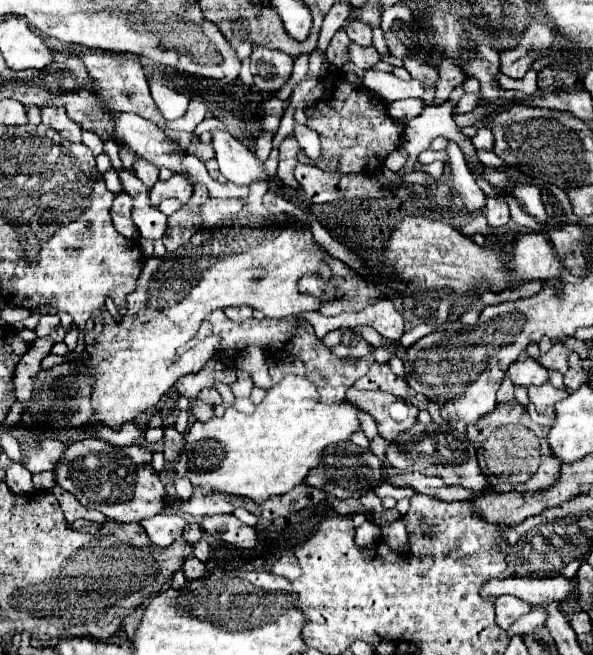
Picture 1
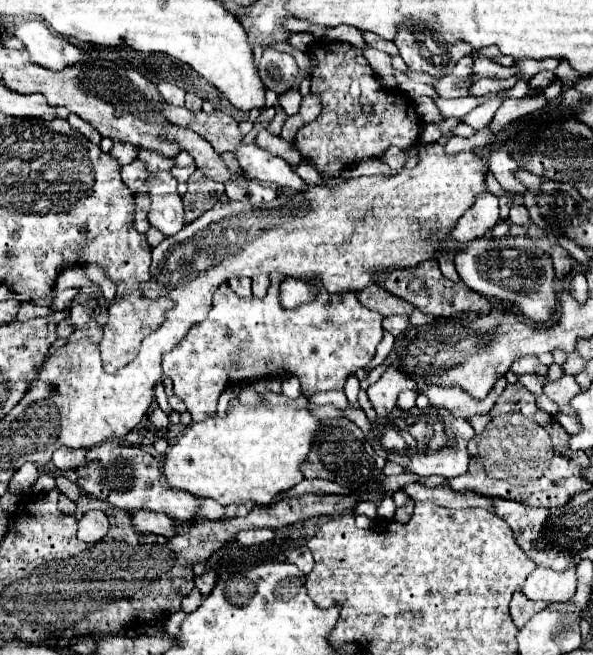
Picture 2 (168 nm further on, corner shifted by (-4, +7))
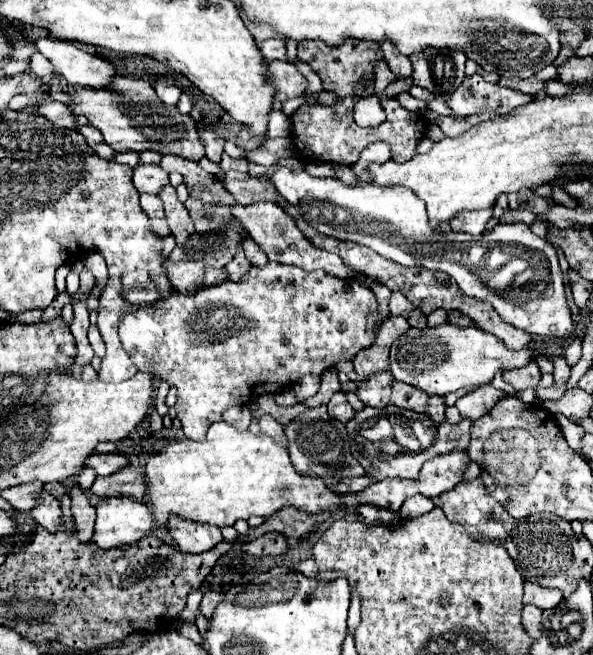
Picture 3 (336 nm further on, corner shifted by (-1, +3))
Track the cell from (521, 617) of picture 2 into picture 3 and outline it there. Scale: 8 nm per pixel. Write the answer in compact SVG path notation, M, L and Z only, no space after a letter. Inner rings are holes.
M524 605L524 609L522 609L522 627L534 639L540 637L540 617L542 617L542 609L538 609L534 605Z

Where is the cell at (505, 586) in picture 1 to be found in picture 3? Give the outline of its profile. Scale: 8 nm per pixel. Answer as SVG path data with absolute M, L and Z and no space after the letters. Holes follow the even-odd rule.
M524 583L524 603L532 603L540 609L558 607L562 601L562 591L554 587L542 587L538 583Z

